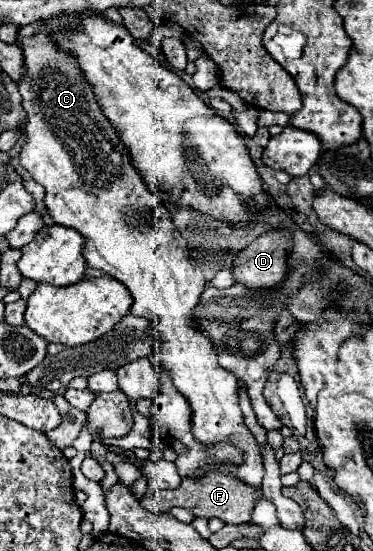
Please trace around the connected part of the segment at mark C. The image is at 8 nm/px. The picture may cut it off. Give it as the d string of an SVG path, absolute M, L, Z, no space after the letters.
M39 22L23 26L19 30L19 44L25 54L27 70L25 80L19 82L23 108L27 112L27 124L23 126L27 144L21 152L21 164L45 188L45 206L55 224L73 228L85 238L83 256L87 264L91 268L101 268L105 274L127 286L133 296L133 316L155 320L157 330L163 334L163 344L159 344L157 350L163 366L171 372L175 388L189 400L193 408L193 436L203 444L215 444L223 438L231 440L231 444L239 446L245 452L245 462L237 468L225 466L225 472L247 484L261 486L265 470L259 456L259 444L243 424L243 414L237 398L237 378L217 364L217 354L211 340L203 332L199 332L191 320L191 312L199 304L199 296L205 288L203 270L191 258L185 238L179 234L179 230L175 230L165 204L157 200L157 196L149 190L149 186L143 184L141 176L131 166L125 146L121 144L109 120L99 110L95 94L91 92L91 86L85 84L85 78L75 66L75 60L71 56L65 56L67 52L57 50L47 32L39 30L37 26Z

